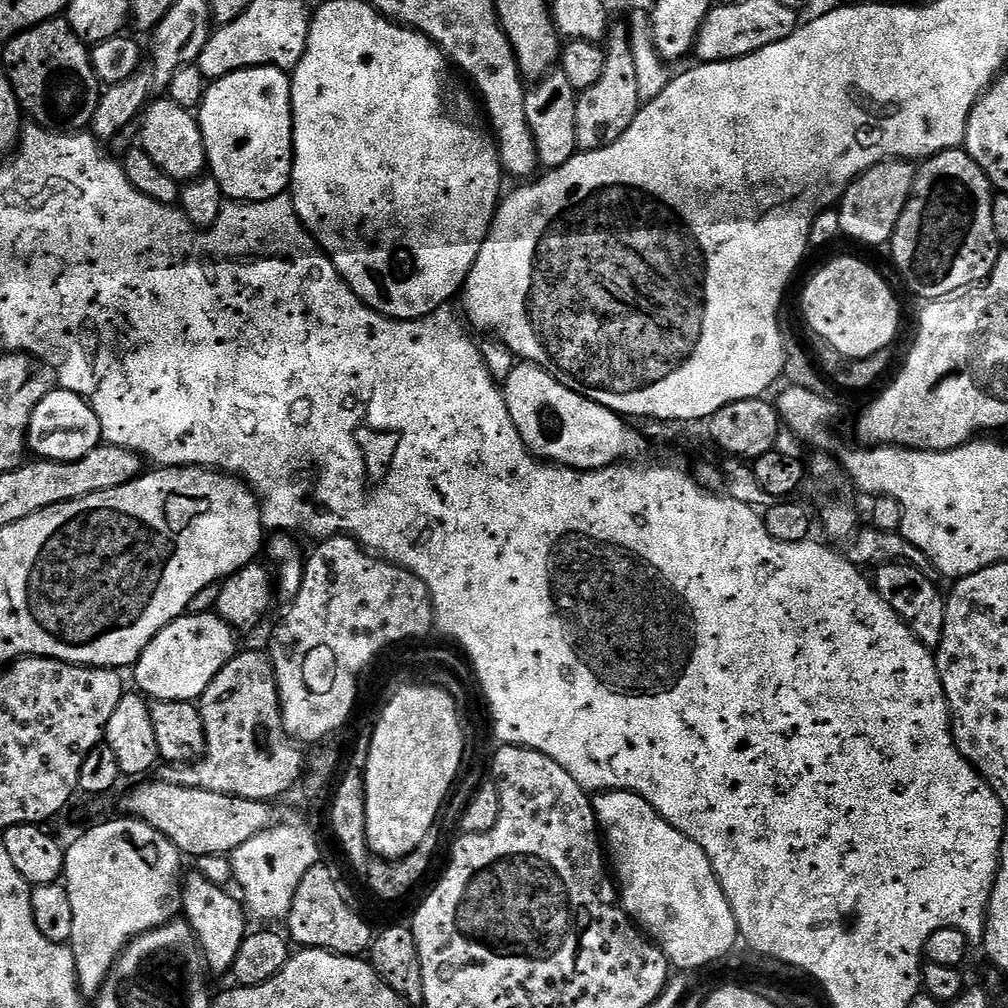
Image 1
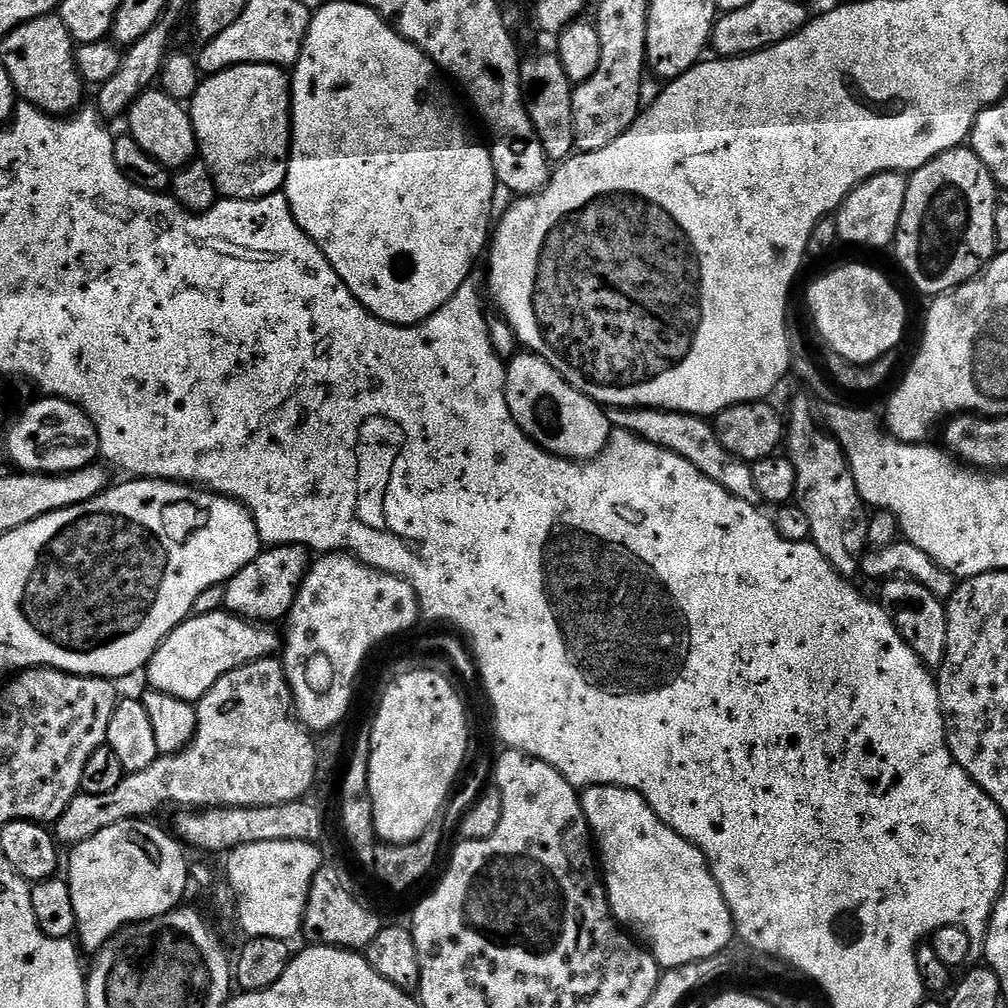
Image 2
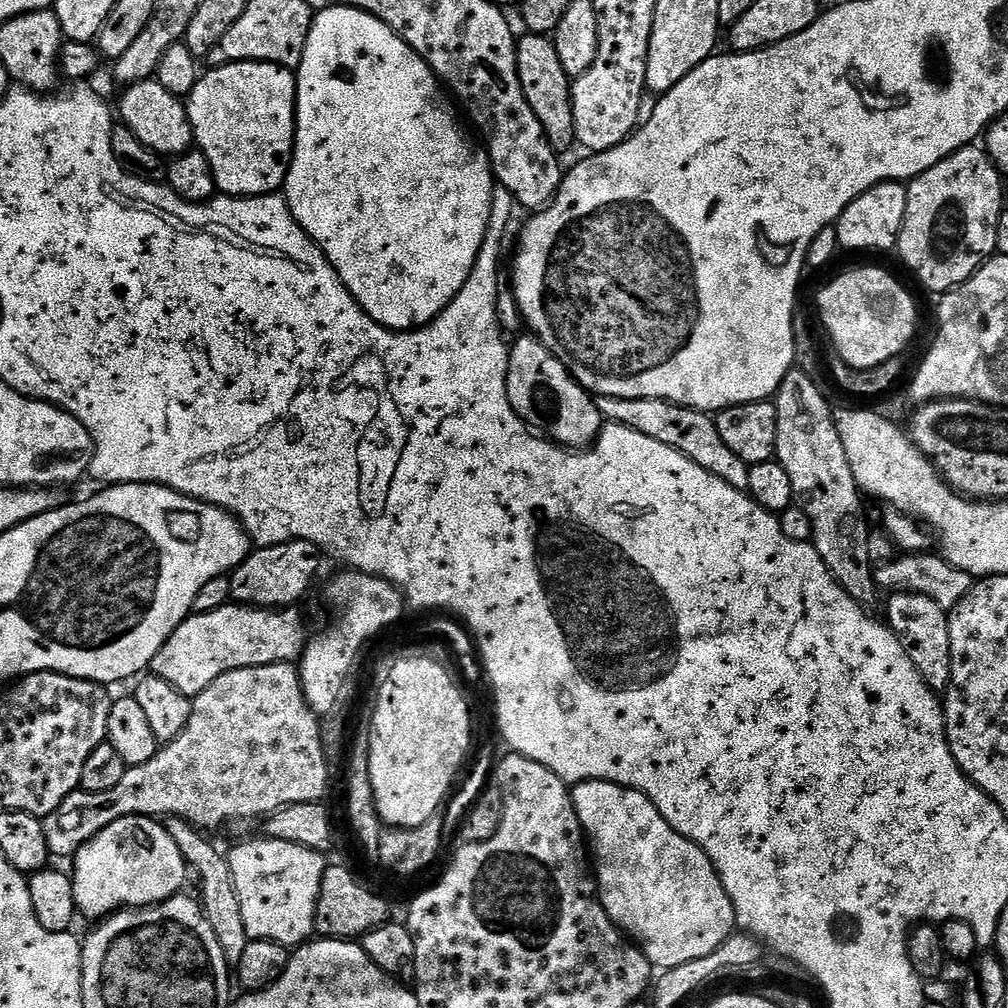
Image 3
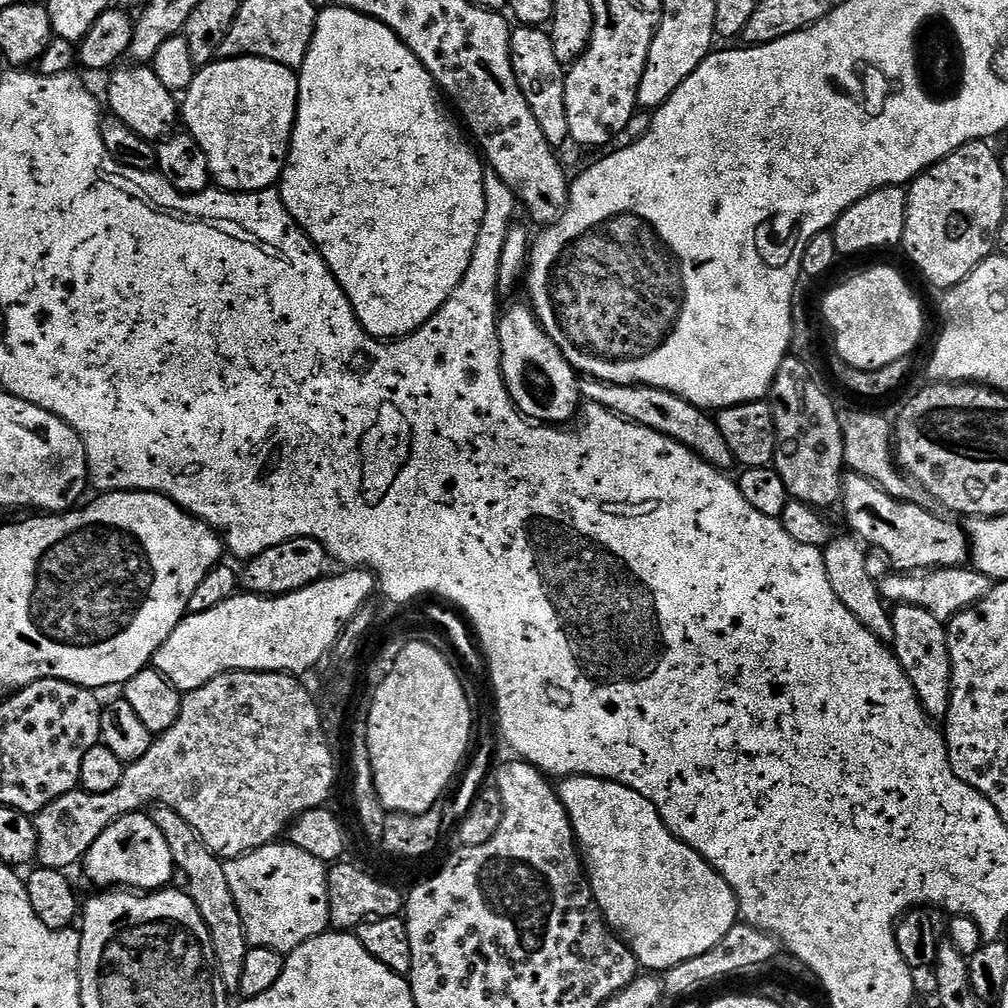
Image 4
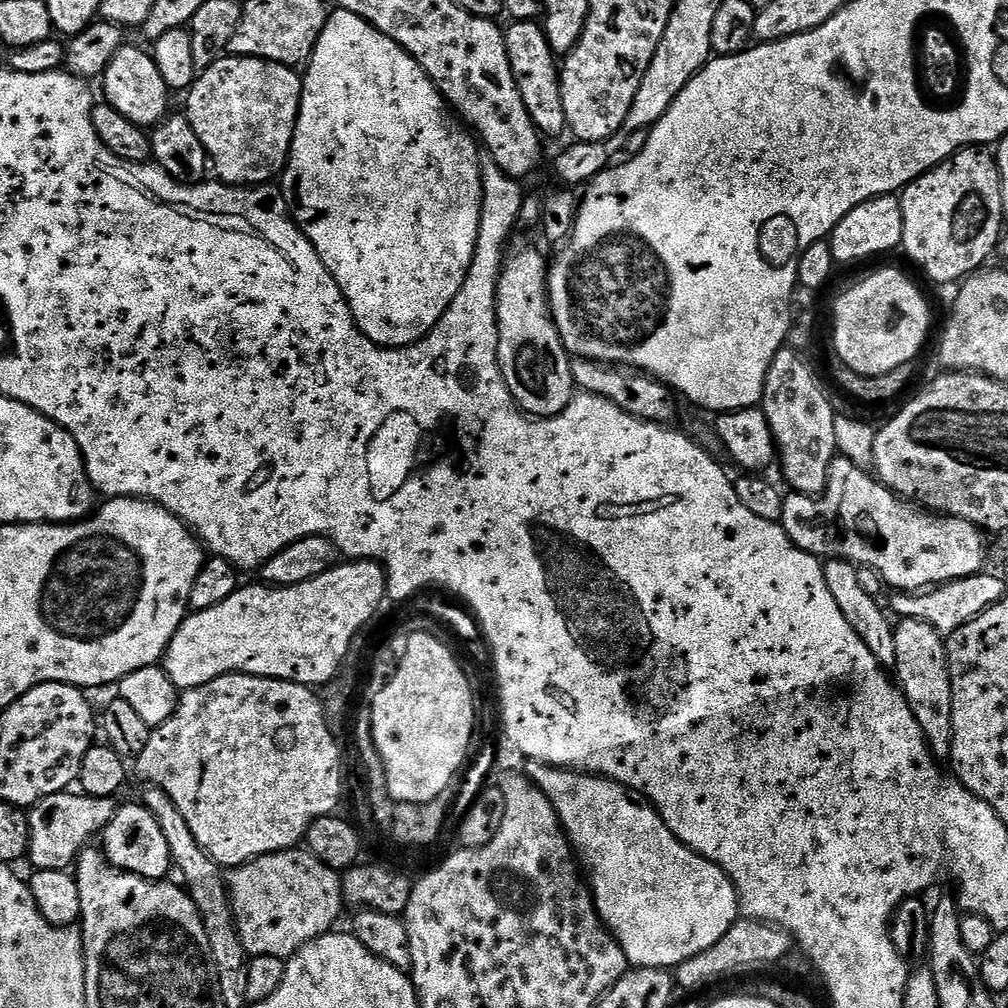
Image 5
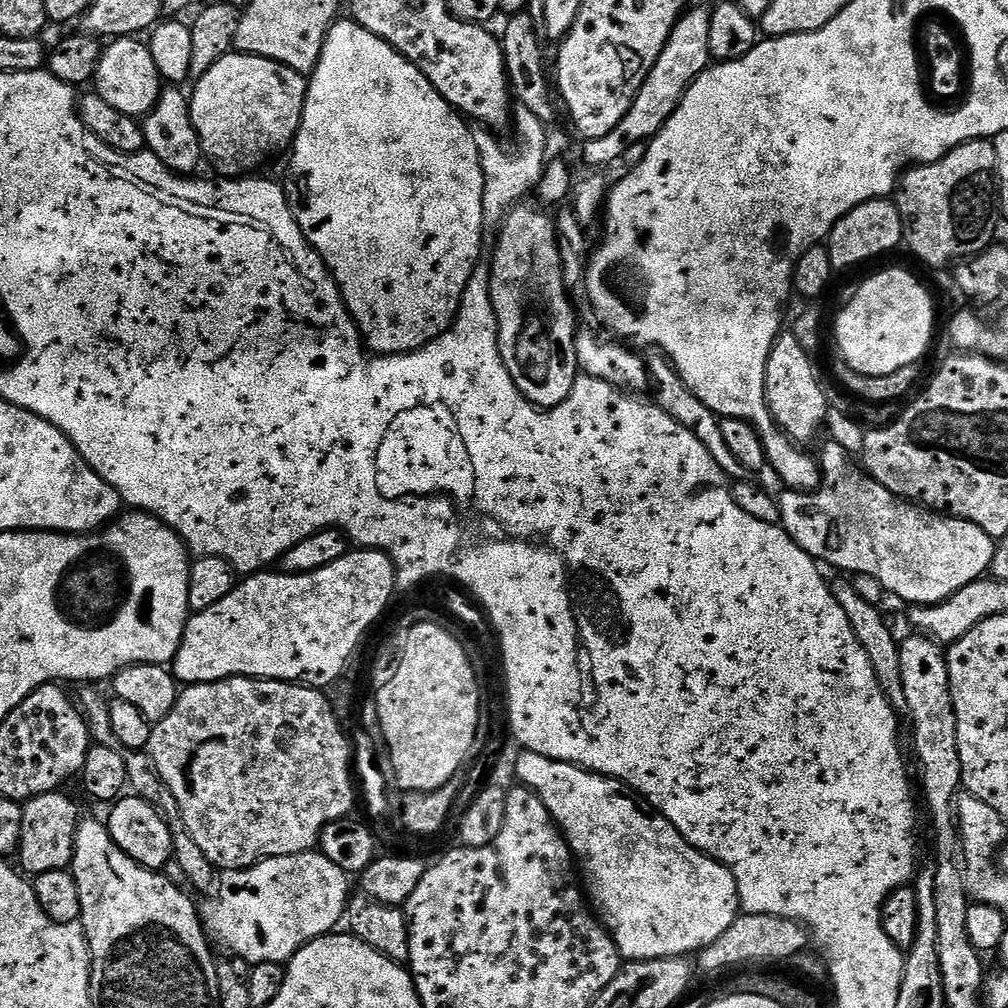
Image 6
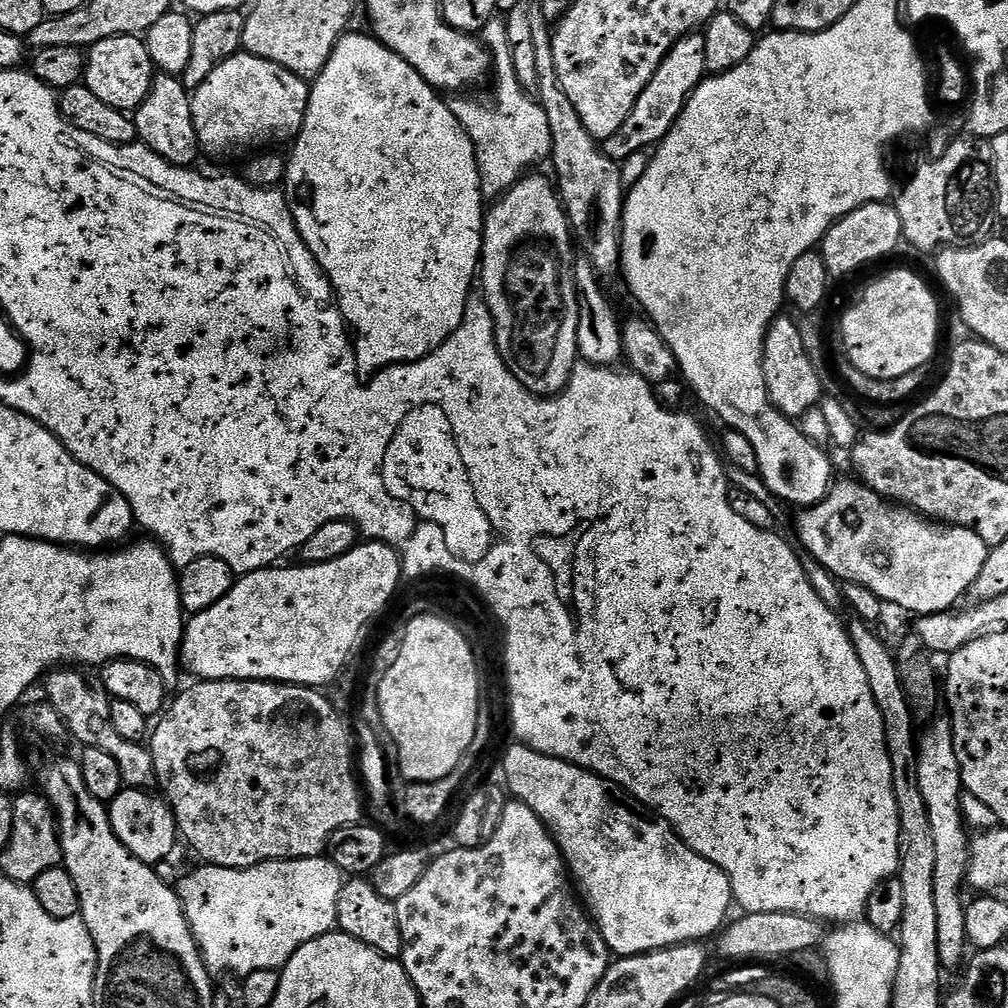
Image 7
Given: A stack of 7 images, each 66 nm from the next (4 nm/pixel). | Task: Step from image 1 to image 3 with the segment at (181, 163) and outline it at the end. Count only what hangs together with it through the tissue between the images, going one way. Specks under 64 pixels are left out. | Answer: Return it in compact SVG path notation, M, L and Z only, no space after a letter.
M156 79L143 80L137 84L129 84L123 89L124 97L120 100L120 112L118 108L118 116L122 119L123 127L129 128L134 134L134 138L138 138L138 142L142 142L150 150L154 150L159 156L165 158L175 158L182 153L189 151L193 147L194 137L192 134L192 123L188 117L188 109L185 101L181 97L170 94L170 90L166 90L166 86L162 86Z

